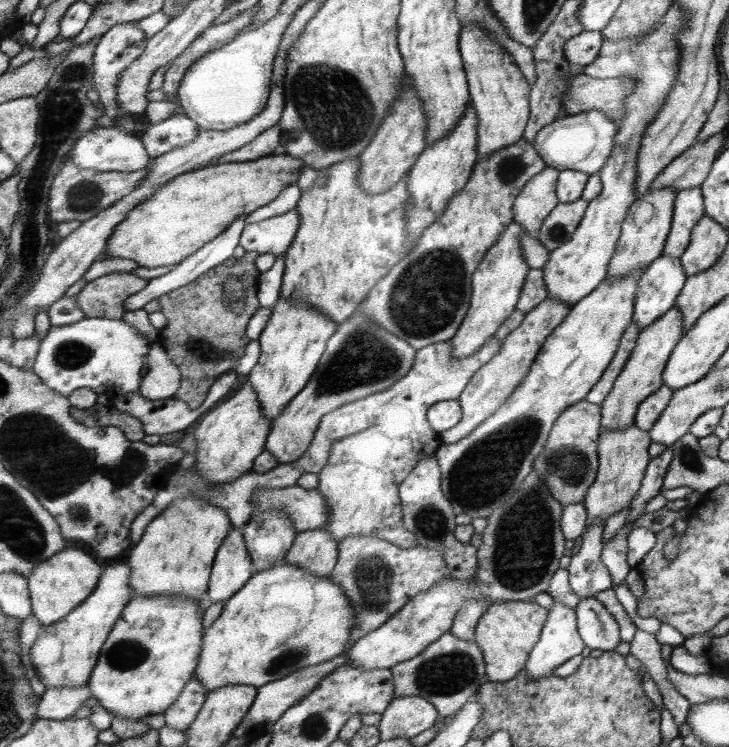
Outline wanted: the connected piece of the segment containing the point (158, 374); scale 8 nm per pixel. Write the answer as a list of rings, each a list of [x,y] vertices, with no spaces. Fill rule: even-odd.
[[[153,343],[151,354],[149,355],[148,368],[143,387],[139,390],[146,398],[150,400],[164,400],[166,398],[176,397],[183,383],[183,372],[180,367],[172,360],[168,354],[167,348],[161,343]]]

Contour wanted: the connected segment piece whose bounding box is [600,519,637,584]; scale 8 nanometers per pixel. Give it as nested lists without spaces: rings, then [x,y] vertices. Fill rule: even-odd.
[[[637,519],[630,521],[630,523],[626,522],[626,525],[620,529],[619,534],[612,536],[610,541],[602,542],[600,560],[602,560],[602,563],[609,570],[610,576],[612,577],[612,584],[621,584],[630,572],[631,566],[627,561],[627,535],[636,521]]]

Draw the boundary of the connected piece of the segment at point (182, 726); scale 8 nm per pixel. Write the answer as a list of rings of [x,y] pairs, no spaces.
[[[195,675],[184,689],[179,701],[165,712],[167,726],[181,731],[188,730],[198,718],[207,701],[208,693],[205,684]]]

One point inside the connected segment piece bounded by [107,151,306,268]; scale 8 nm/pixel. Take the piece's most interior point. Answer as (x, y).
(192, 210)

